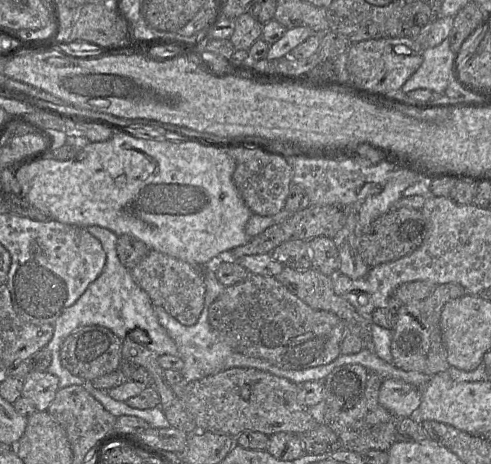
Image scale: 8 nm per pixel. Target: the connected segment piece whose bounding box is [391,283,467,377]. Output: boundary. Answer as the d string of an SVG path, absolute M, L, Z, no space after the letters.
M457 283L437 285L432 294L420 301L402 304L391 342L393 364L405 371L415 371L428 376L446 372L450 368L447 351L440 328L441 311L450 300L460 298L467 291Z

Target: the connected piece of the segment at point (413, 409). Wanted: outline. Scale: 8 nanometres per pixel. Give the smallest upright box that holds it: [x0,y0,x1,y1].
[379,379,422,419]

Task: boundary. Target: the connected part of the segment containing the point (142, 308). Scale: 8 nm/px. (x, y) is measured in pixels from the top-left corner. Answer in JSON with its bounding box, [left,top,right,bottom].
[46,226,179,389]

